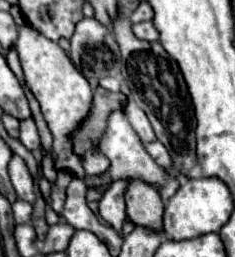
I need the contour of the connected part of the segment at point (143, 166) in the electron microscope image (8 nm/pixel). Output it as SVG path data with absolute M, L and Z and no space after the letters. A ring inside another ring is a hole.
M115 111L111 113L109 117L109 123L107 123L107 131L105 135L101 137L99 141L99 147L101 151L107 155L107 159L111 161L111 167L103 173L103 175L87 175L83 181L89 189L107 189L111 183L115 183L117 179L127 179L127 177L139 177L151 185L157 185L159 187L159 193L161 197L167 201L169 197L175 195L175 191L179 189L179 179L171 177L169 173L165 173L165 169L161 169L147 153L147 149L143 147L141 139L137 137L137 133L133 133L133 127L129 125L127 117L123 111Z

